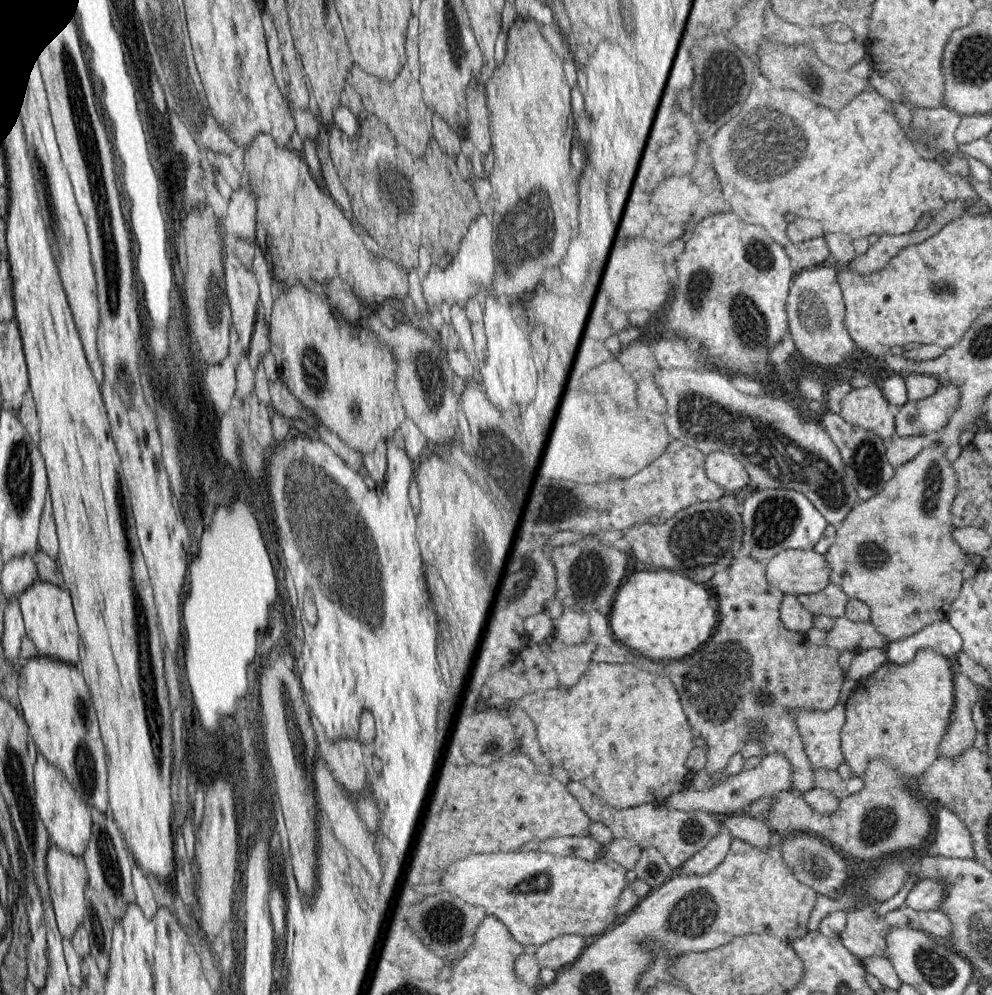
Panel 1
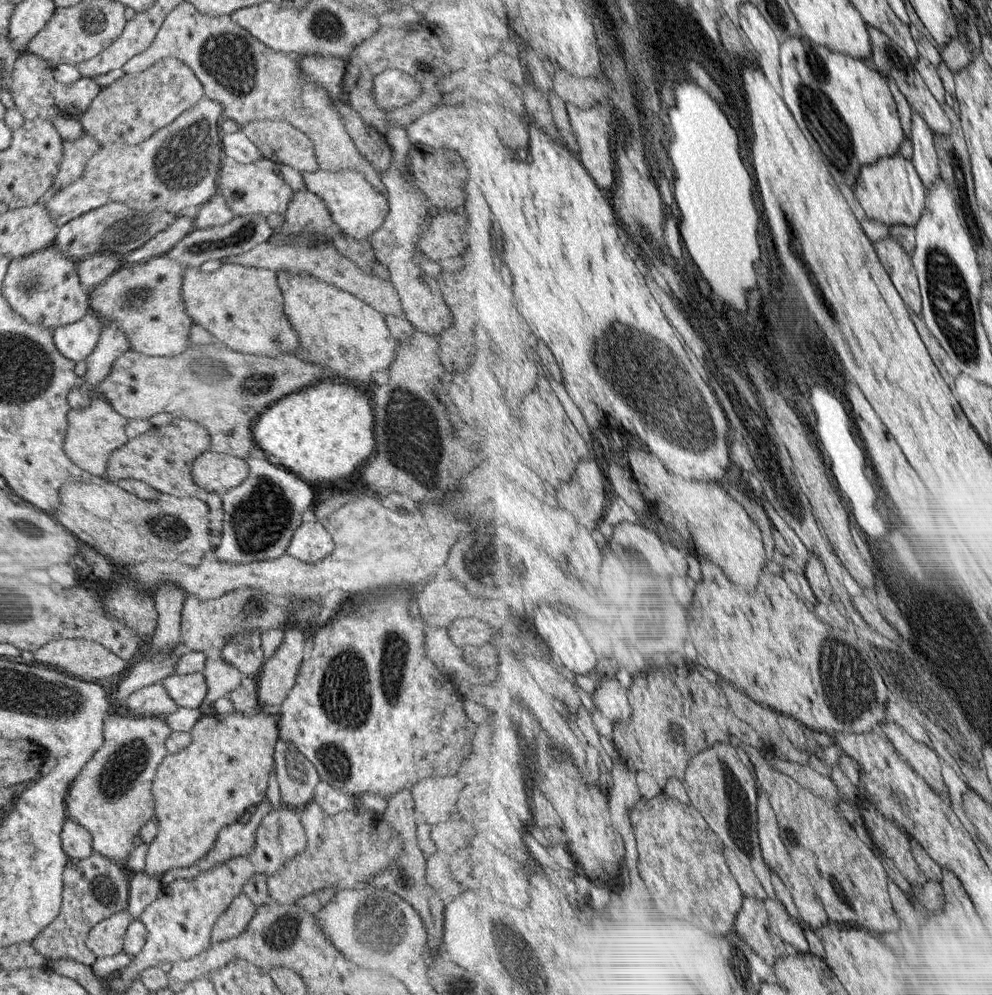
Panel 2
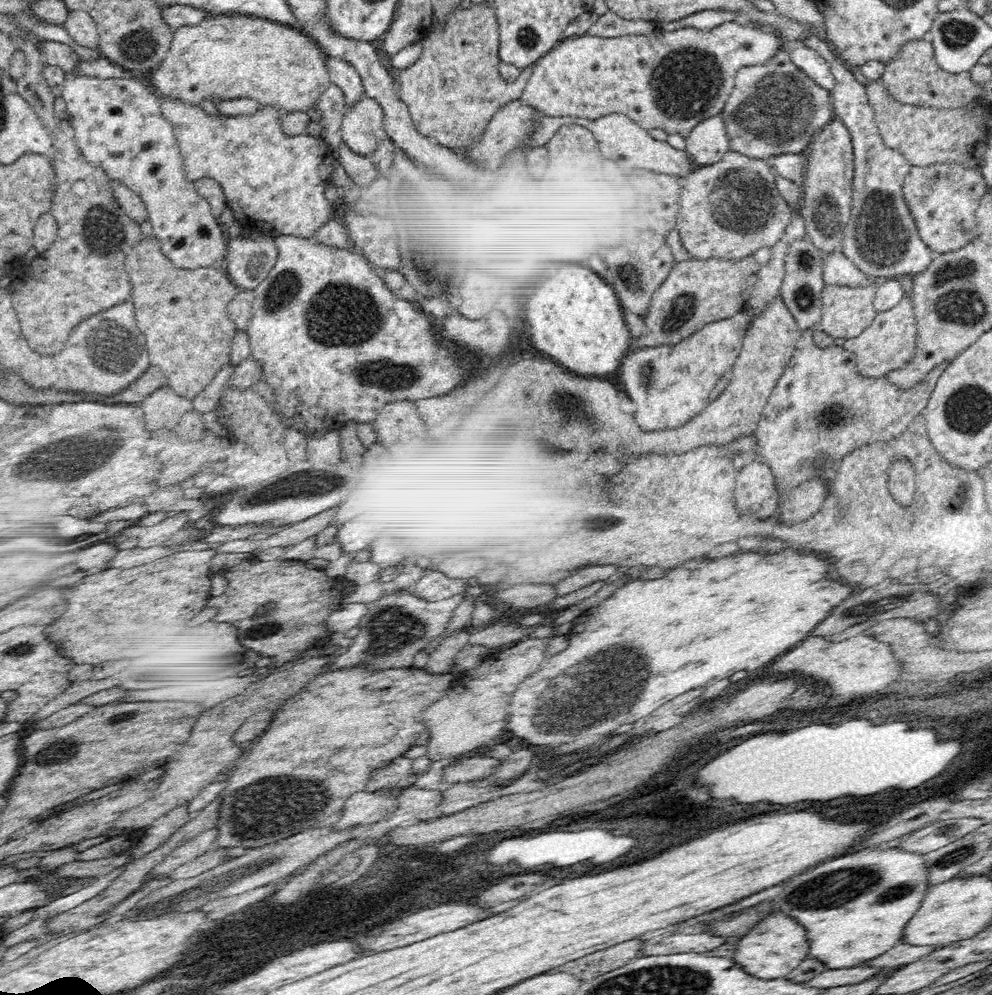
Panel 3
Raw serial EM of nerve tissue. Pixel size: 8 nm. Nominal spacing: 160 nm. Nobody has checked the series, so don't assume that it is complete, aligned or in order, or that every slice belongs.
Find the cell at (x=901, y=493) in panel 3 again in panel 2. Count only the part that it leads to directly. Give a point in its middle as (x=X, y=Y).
(x=392, y=90)

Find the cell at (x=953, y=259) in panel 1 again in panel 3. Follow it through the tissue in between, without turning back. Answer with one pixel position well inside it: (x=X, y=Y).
(x=278, y=181)

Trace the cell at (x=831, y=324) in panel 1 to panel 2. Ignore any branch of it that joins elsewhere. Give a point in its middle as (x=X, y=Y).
(x=297, y=781)

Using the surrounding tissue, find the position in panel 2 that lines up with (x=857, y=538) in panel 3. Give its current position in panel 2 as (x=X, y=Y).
(x=469, y=119)

